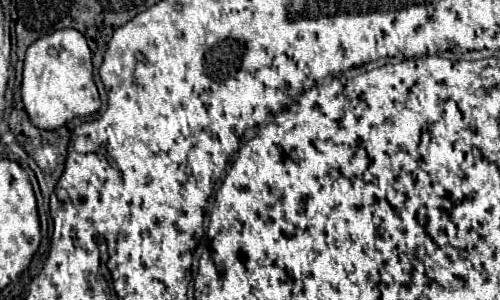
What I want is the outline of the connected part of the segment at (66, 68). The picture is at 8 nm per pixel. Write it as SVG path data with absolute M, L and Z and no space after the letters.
M62 28L28 46L22 74L22 102L30 122L42 130L54 130L74 116L98 112L100 96L92 76L90 48L78 30Z

